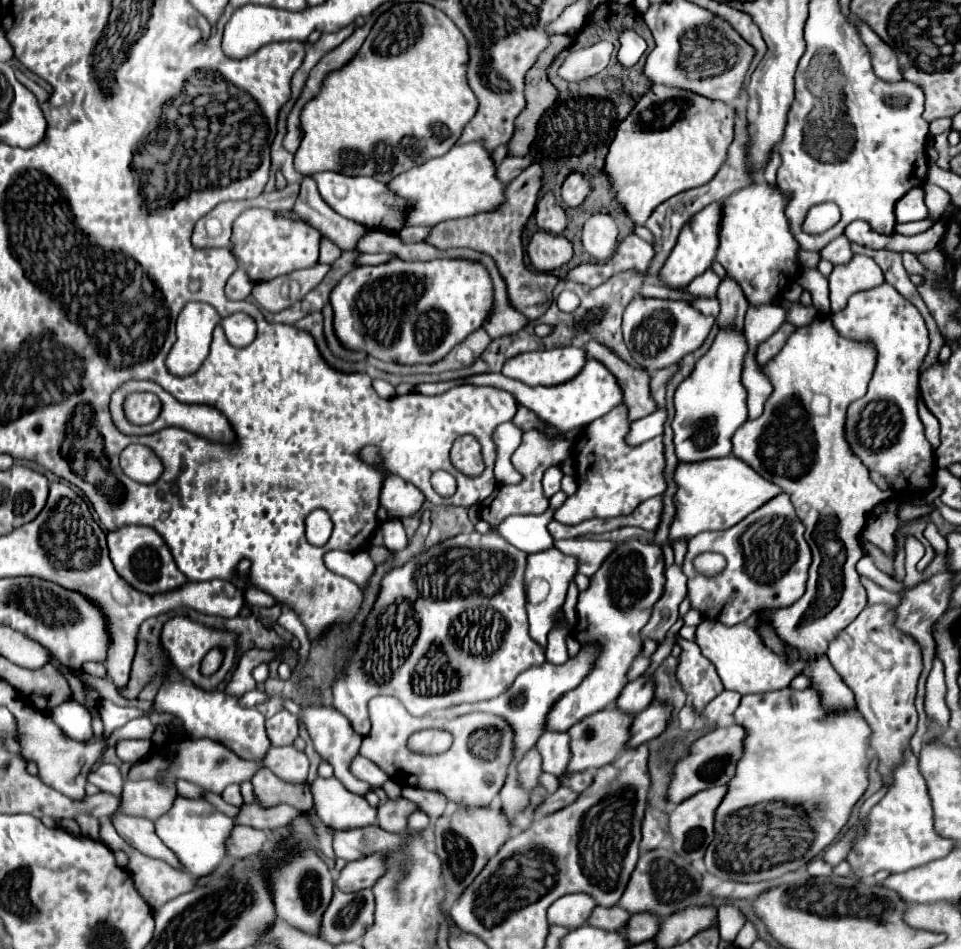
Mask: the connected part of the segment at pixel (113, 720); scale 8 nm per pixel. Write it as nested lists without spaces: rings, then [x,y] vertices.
[[[100,700],[98,712],[100,712],[100,716],[102,716],[106,736],[108,736],[112,730],[124,726],[128,720],[134,720],[134,718],[146,714],[146,712],[136,710],[136,708],[122,708],[122,710],[120,710],[120,708],[118,708],[116,704],[112,704],[110,700]]]

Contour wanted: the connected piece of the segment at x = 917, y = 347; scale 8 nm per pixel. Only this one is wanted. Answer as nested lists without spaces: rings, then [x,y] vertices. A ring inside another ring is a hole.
[[[884,282],[874,290],[854,294],[844,312],[832,314],[832,322],[842,336],[872,340],[878,350],[876,370],[866,396],[848,408],[846,440],[850,448],[870,470],[878,470],[886,476],[888,484],[894,484],[900,496],[906,496],[906,492],[930,490],[936,466],[918,416],[918,374],[928,352],[928,330],[920,312],[906,298],[898,296],[894,286]],[[864,410],[866,422],[862,422]]]

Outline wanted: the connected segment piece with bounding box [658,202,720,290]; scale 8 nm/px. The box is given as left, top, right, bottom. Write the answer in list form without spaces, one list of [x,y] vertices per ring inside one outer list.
[[[714,202],[706,210],[702,210],[694,220],[690,220],[686,228],[682,228],[678,236],[678,244],[674,246],[674,252],[670,254],[670,260],[666,260],[664,268],[658,274],[658,282],[674,290],[684,290],[696,276],[700,276],[712,264],[716,256],[718,226],[720,226],[720,202]]]

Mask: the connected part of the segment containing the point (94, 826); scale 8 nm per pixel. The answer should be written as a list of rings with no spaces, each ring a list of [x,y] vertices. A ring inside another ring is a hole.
[[[78,814],[75,821],[80,826],[82,834],[86,834],[86,836],[92,838],[92,840],[100,840],[98,819],[87,814]]]

